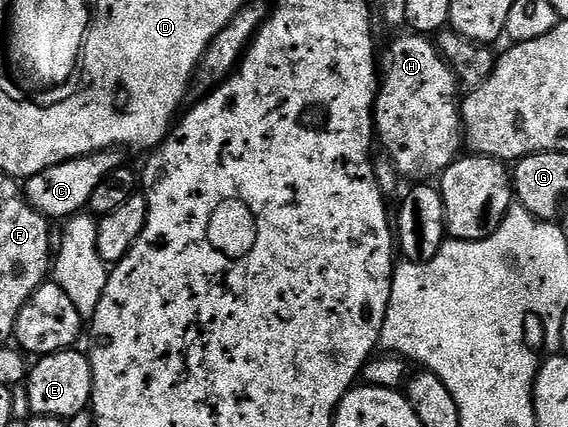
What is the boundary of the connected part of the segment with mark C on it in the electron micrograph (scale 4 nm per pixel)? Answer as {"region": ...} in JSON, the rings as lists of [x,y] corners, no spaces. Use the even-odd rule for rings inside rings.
{"region":[[[117,148],[98,149],[95,153],[61,161],[58,165],[40,171],[40,175],[25,178],[26,200],[54,223],[64,220],[65,217],[76,216],[81,209],[85,210],[89,206],[96,187],[100,187],[100,183],[111,180],[119,172],[118,153]]]}

